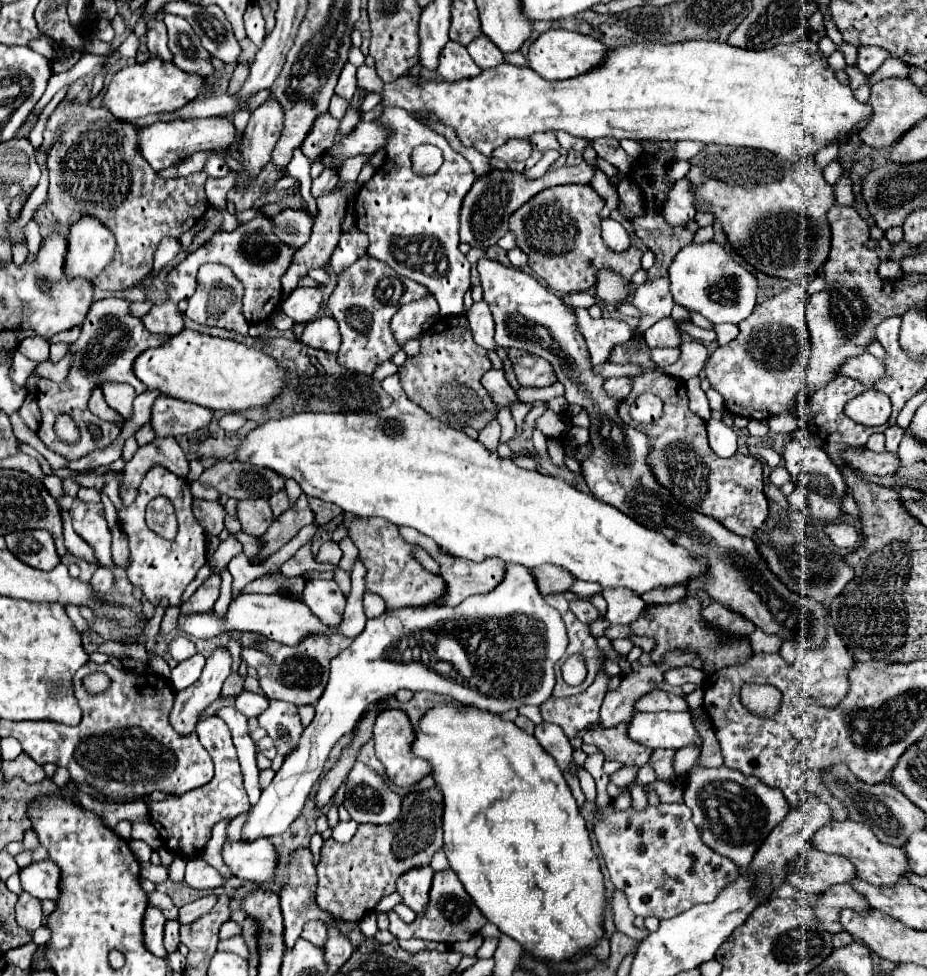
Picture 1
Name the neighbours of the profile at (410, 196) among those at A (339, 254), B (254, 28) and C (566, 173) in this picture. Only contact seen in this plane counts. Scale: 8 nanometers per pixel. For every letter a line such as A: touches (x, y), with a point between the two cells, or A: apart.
A: touches (365, 237)
B: apart
C: touches (461, 208)

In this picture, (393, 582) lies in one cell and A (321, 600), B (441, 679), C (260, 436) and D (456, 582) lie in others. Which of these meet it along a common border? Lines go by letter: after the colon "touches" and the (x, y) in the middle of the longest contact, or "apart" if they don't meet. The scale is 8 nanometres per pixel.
A: apart
B: touches (412, 606)
C: touches (373, 516)
D: touches (407, 540)

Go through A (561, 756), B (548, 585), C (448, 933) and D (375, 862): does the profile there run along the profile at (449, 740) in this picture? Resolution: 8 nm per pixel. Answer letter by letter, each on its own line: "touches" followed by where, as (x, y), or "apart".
A: touches (548, 753)
B: apart
C: touches (468, 894)
D: touches (441, 813)

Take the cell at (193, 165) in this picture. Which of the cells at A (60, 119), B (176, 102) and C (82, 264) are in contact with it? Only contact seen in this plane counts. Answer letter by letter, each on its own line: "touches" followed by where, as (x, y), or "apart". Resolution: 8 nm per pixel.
A: touches (177, 177)
B: apart
C: apart

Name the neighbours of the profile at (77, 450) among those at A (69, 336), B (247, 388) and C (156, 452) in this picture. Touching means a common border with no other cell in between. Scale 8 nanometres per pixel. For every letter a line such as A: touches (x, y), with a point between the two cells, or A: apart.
A: touches (78, 337)
B: touches (135, 360)
C: apart

